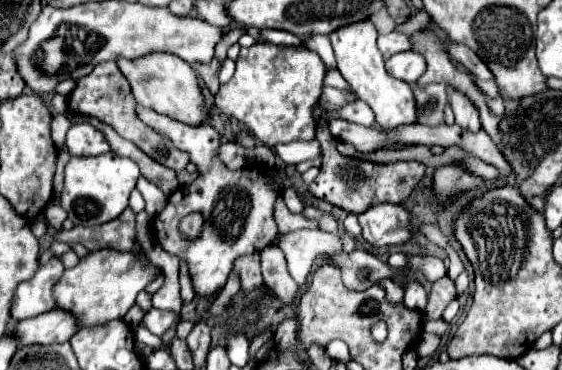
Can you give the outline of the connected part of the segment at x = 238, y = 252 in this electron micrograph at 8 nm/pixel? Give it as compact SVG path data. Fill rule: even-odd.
M138 104L138 116L144 118L146 124L158 128L166 138L170 138L180 150L190 154L190 160L198 164L200 176L188 184L180 186L170 198L168 206L156 216L154 230L156 242L170 254L188 262L190 278L198 296L212 296L214 292L222 290L226 278L230 274L232 262L254 250L262 250L278 236L278 226L274 220L274 204L280 198L272 180L268 180L266 168L260 164L248 164L240 170L230 170L222 164L218 150L220 150L220 134L210 126L188 126L156 114ZM190 212L202 212L204 216L204 230L202 236L186 240L182 238L178 224Z

